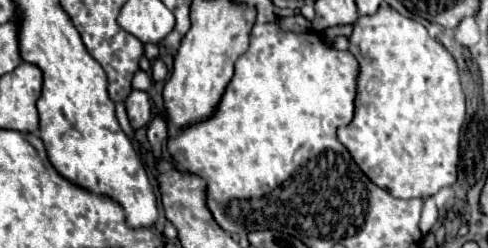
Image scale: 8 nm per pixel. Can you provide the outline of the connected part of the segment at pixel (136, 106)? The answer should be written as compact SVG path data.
M133 89L129 93L129 97L125 99L125 109L127 109L127 115L129 115L129 121L131 121L133 129L145 127L151 119L151 103L149 103L147 91Z

